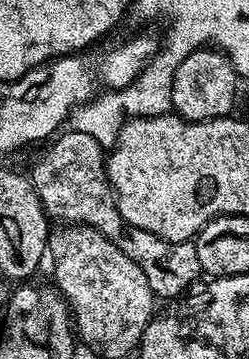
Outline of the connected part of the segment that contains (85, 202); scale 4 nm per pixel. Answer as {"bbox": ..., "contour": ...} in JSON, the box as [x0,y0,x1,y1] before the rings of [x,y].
{"bbox":[30,129,201,301],"contour":[[[68,129],[57,134],[48,145],[48,152],[30,171],[30,178],[36,196],[53,220],[60,219],[56,221],[101,231],[108,240],[118,245],[118,249],[122,249],[122,253],[126,253],[126,257],[130,257],[130,261],[134,261],[134,265],[138,265],[138,269],[142,269],[142,273],[146,273],[146,281],[150,281],[153,296],[160,298],[161,295],[167,301],[175,300],[193,286],[191,283],[196,278],[201,278],[195,242],[171,243],[124,222],[116,207],[112,184],[108,182],[105,148],[94,141],[90,133]]]}

